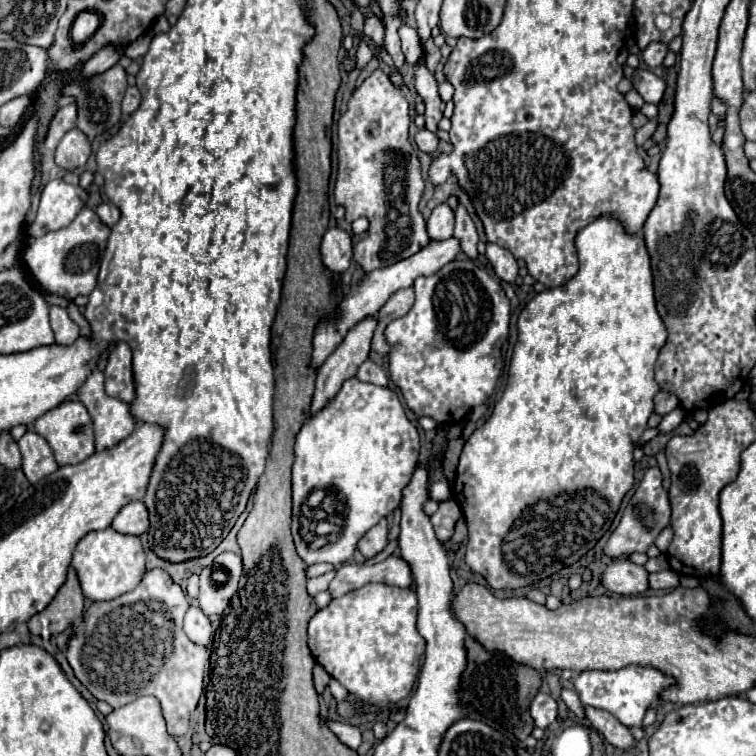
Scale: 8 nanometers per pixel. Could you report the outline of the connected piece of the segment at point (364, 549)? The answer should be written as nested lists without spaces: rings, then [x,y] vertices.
[[[382,519],[378,525],[374,525],[360,541],[358,541],[358,549],[366,559],[376,557],[380,551],[384,551],[384,547],[388,545],[388,523],[386,519]]]

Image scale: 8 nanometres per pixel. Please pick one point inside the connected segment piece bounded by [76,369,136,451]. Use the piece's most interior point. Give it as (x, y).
(112, 423)

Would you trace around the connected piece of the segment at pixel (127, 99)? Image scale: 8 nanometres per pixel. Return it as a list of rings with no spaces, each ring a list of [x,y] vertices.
[[[128,87],[128,89],[126,89],[126,95],[124,95],[124,99],[122,99],[122,113],[124,113],[124,115],[134,113],[134,111],[138,109],[140,101],[142,101],[140,91],[138,91],[136,87]]]

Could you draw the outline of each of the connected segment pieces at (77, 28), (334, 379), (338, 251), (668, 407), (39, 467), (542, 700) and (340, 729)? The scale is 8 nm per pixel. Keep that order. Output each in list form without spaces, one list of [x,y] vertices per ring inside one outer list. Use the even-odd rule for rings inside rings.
[[[80,13],[72,25],[70,37],[74,45],[84,45],[98,29],[100,25],[100,17],[96,13]]]
[[[366,317],[366,321],[360,321],[354,329],[350,329],[342,345],[318,369],[310,415],[322,411],[336,397],[342,383],[354,377],[358,367],[366,361],[370,353],[370,339],[374,333],[374,325],[376,325],[374,317]]]
[[[328,229],[322,237],[322,261],[324,265],[334,271],[342,273],[350,267],[352,259],[352,239],[344,229]]]
[[[658,391],[656,397],[654,397],[654,413],[658,415],[668,415],[670,411],[674,411],[678,407],[678,399],[670,393],[664,393],[664,391]]]
[[[28,431],[20,441],[20,453],[22,453],[22,471],[30,483],[38,483],[40,479],[48,477],[58,469],[58,463],[52,455],[52,449],[46,439],[42,439],[38,433]]]
[[[538,693],[538,695],[532,699],[530,715],[532,715],[536,727],[546,729],[546,727],[556,719],[556,713],[558,713],[558,705],[556,705],[556,701],[554,701],[550,695]]]
[[[322,717],[322,721],[328,725],[328,729],[330,729],[344,745],[348,745],[350,749],[358,749],[358,745],[360,745],[360,729],[358,729],[356,725],[342,723],[342,721],[332,721],[332,719],[326,719],[326,717]]]

